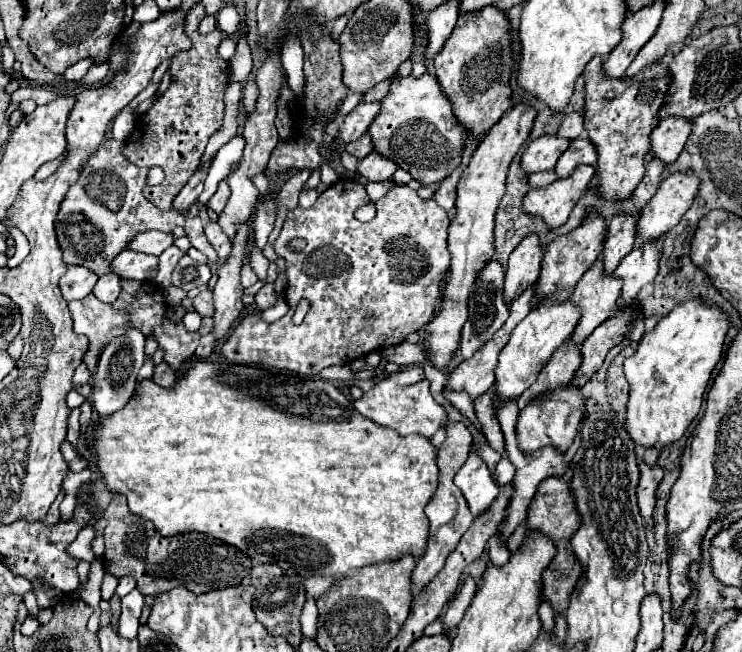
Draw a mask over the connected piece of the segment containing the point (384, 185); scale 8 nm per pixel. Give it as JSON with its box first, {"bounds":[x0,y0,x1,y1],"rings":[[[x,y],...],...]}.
{"bounds":[366,181,394,201],"rings":[[[382,181],[382,183],[368,183],[368,185],[366,185],[366,193],[368,193],[368,197],[370,197],[372,201],[376,201],[376,199],[382,199],[382,197],[384,197],[384,193],[392,189],[392,185],[394,185],[394,181]]]}

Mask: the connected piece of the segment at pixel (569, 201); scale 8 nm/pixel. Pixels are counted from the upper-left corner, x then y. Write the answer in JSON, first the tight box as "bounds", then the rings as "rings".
{"bounds":[522,165,594,229],"rings":[[[580,165],[570,177],[556,179],[552,185],[544,189],[528,191],[522,203],[522,211],[544,219],[548,229],[564,225],[578,199],[586,193],[592,175],[594,167]]]}

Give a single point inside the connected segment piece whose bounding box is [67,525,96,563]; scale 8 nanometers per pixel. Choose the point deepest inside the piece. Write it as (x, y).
(80, 548)

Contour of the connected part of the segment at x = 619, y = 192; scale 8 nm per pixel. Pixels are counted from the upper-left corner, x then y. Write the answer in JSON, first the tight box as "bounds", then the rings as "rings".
{"bounds":[584,57,668,201],"rings":[[[594,57],[584,69],[584,89],[586,89],[586,105],[584,105],[584,129],[598,151],[596,191],[606,201],[624,201],[628,199],[636,185],[644,177],[644,157],[650,151],[648,137],[652,129],[658,125],[656,113],[662,105],[666,87],[668,87],[668,67],[664,63],[654,65],[652,69],[644,69],[640,77],[632,77],[632,81],[610,79],[602,71],[602,59]]]}

